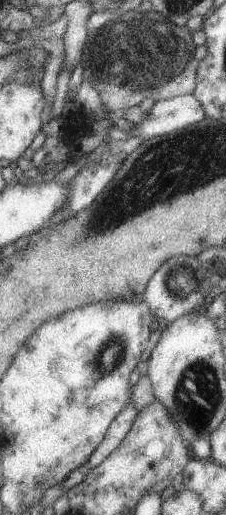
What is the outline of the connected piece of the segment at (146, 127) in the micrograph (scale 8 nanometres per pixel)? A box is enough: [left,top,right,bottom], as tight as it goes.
[135,94,205,137]

